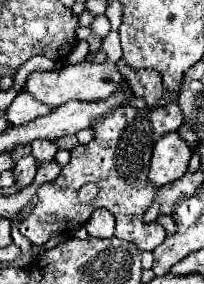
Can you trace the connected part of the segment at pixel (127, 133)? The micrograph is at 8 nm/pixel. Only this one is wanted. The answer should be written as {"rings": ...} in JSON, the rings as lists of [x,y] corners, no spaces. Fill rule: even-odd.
{"rings":[[[176,102],[156,108],[136,110],[132,106],[118,106],[102,116],[94,118],[90,128],[94,132],[92,142],[78,144],[72,150],[72,158],[66,166],[62,166],[60,176],[54,182],[46,182],[38,186],[36,196],[38,204],[34,206],[32,214],[28,214],[22,224],[20,232],[32,244],[46,244],[54,232],[68,232],[83,226],[94,209],[108,208],[116,216],[116,238],[130,240],[138,244],[142,251],[152,252],[164,238],[166,230],[160,224],[144,224],[142,214],[150,208],[154,188],[148,184],[148,164],[152,156],[154,144],[168,132],[174,132],[182,126],[182,112]],[[84,184],[96,184],[100,188],[98,198],[92,204],[78,202],[78,190]],[[66,212],[66,216],[64,216]]]}

